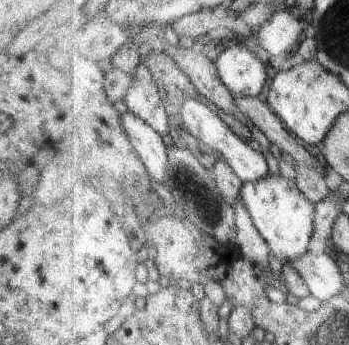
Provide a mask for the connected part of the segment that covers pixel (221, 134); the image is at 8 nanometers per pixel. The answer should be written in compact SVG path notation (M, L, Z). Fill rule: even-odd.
M191 99L191 101L187 101L183 105L183 117L185 117L184 124L188 127L188 131L201 139L203 143L207 143L209 147L213 147L213 149L217 149L217 151L223 153L225 159L235 169L235 173L244 182L259 181L259 179L263 179L263 177L267 177L271 173L269 163L267 163L263 152L255 151L247 139L237 136L233 132L233 129L209 105L201 103L201 100Z

